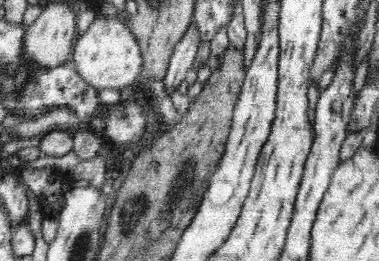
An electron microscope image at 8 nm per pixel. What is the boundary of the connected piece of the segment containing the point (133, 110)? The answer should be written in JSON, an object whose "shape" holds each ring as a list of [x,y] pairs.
{"shape":[[[119,102],[116,105],[101,105],[104,109],[106,134],[114,143],[129,144],[138,142],[146,132],[147,117],[134,102]]]}

